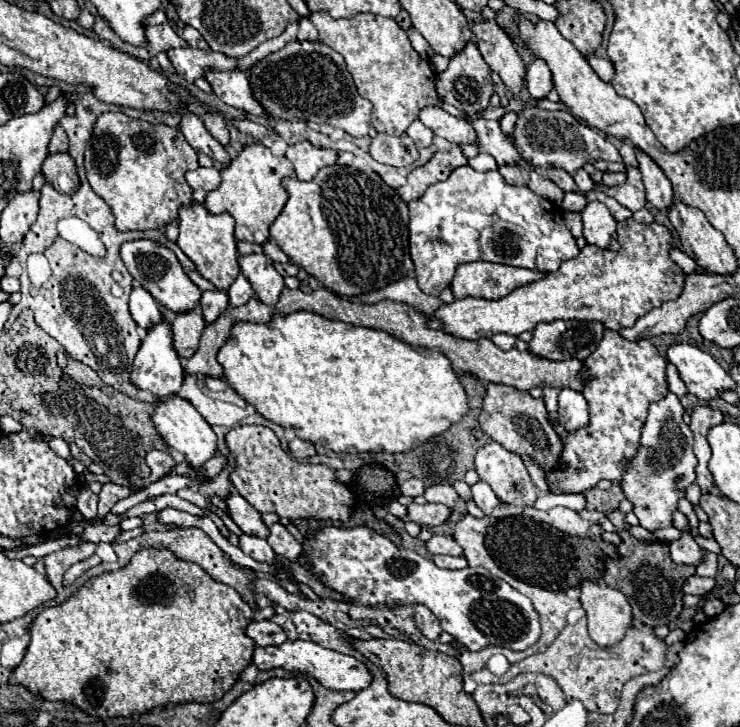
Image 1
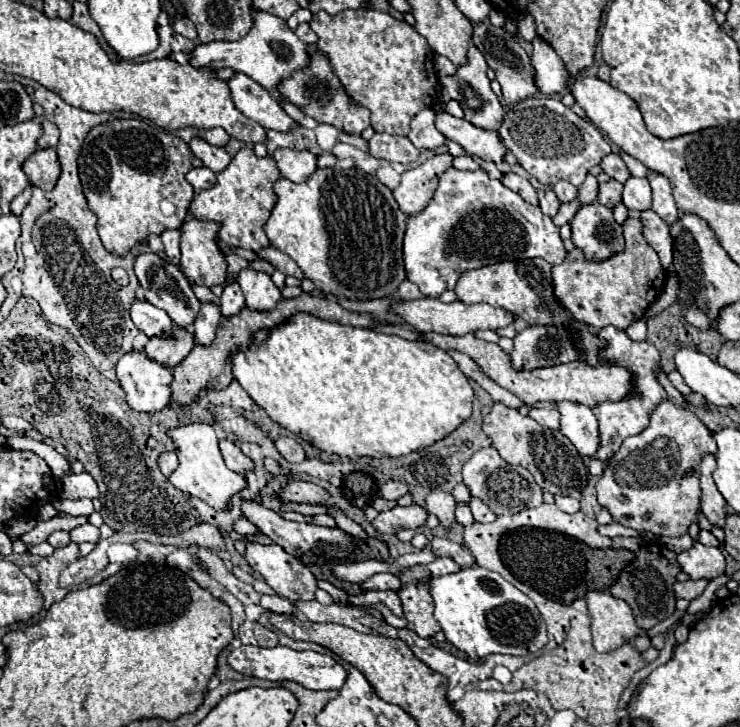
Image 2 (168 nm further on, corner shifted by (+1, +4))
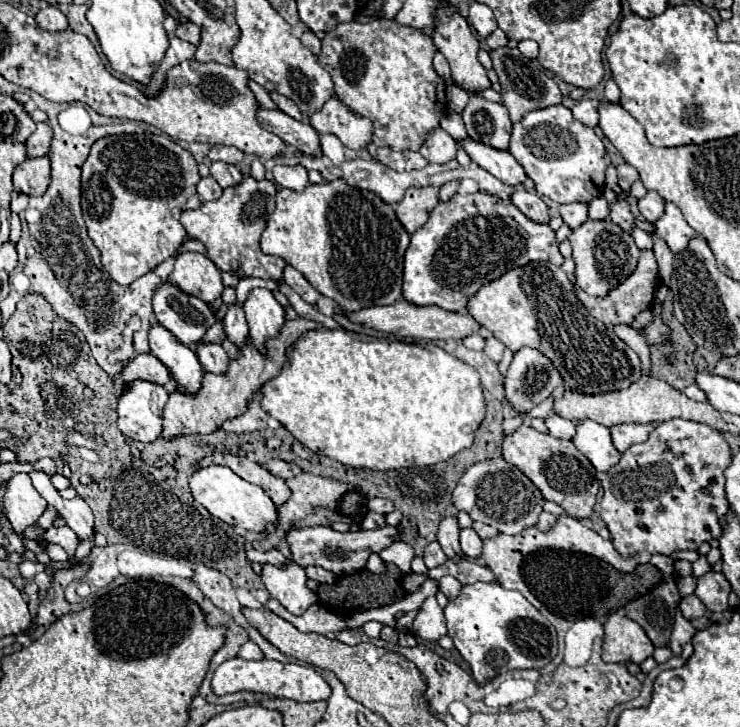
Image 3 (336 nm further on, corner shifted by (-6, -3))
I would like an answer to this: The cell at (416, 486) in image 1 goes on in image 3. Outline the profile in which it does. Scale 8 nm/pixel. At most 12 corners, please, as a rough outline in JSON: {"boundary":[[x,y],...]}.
{"boundary":[[369,499],[367,507],[371,511],[391,513],[395,509],[389,499]]}

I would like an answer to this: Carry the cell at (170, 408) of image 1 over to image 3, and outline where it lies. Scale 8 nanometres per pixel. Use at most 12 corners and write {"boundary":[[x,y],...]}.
{"boundary":[[225,465],[197,469],[191,495],[215,517],[265,531],[277,507]]}

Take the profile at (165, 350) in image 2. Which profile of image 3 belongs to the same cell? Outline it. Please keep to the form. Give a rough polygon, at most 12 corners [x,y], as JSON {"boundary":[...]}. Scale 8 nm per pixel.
{"boundary":[[151,353],[121,371],[123,389],[135,379],[175,389],[171,371]]}

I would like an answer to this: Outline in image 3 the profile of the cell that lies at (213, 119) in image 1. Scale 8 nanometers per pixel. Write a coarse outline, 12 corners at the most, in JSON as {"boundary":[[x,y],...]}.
{"boundary":[[213,145],[207,157],[233,165],[243,153],[233,145]]}

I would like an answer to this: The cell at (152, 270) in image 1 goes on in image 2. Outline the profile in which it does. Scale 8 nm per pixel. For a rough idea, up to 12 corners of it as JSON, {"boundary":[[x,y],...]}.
{"boundary":[[140,254],[144,298],[176,326],[196,320],[200,300],[178,266]]}

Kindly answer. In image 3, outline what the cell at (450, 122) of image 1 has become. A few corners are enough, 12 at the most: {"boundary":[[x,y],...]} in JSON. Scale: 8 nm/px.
{"boundary":[[461,141],[467,155],[485,171],[509,185],[525,181],[523,167],[509,151]]}

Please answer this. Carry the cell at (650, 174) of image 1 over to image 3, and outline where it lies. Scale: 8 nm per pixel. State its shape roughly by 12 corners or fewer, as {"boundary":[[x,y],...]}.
{"boundary":[[665,201],[655,231],[673,253],[683,251],[695,231],[681,209]]}

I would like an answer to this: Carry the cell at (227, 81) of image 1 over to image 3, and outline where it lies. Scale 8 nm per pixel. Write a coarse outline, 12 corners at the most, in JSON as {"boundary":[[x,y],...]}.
{"boundary":[[257,107],[257,121],[305,155],[321,153],[319,135],[279,109]]}

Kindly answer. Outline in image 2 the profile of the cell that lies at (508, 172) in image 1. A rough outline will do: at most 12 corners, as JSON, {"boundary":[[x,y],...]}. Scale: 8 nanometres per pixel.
{"boundary":[[510,172],[502,184],[528,204],[538,204],[538,194],[526,178]]}

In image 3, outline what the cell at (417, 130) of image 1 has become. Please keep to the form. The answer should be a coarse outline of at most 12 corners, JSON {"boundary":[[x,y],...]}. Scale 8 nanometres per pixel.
{"boundary":[[441,127],[421,145],[429,163],[455,159],[459,145]]}

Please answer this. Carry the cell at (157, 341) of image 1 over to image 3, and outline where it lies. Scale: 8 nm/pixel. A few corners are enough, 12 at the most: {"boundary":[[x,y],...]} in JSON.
{"boundary":[[133,381],[119,397],[119,429],[149,443],[161,435],[163,385]]}

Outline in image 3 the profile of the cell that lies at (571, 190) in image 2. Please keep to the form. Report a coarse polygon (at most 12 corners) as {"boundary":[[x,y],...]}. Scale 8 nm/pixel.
{"boundary":[[563,203],[559,213],[571,229],[587,221],[587,205]]}

